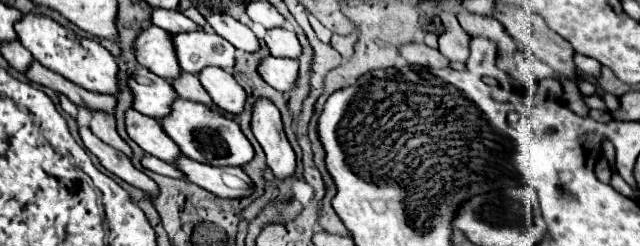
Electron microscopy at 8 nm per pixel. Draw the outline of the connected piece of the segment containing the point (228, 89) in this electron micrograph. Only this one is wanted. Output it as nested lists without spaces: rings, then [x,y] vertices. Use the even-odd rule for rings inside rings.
[[[208,67],[198,73],[198,79],[200,79],[202,87],[208,91],[208,95],[216,107],[220,107],[222,111],[232,113],[232,115],[238,115],[242,111],[246,93],[236,83],[232,73],[224,71],[224,69]]]

